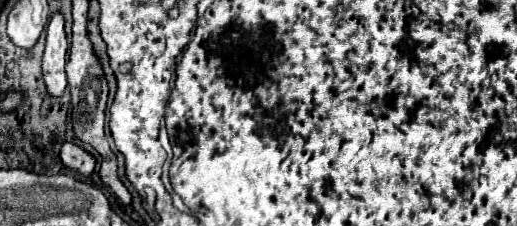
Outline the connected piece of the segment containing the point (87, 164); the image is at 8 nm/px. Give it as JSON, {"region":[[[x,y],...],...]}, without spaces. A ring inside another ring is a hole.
{"region":[[[66,142],[62,146],[60,158],[62,158],[64,166],[68,166],[72,170],[78,170],[84,176],[90,176],[96,168],[96,158],[90,152],[86,152],[84,148],[80,148],[78,144],[72,144],[72,142]]]}

